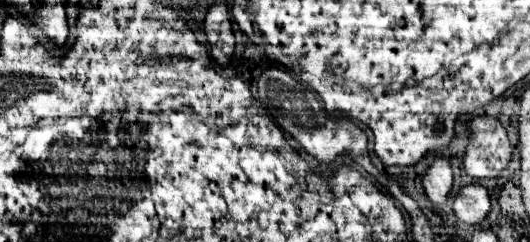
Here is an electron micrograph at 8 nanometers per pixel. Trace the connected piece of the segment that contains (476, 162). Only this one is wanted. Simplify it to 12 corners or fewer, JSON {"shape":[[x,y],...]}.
{"shape":[[498,119],[466,121],[464,169],[492,179],[508,165],[512,145]]}

